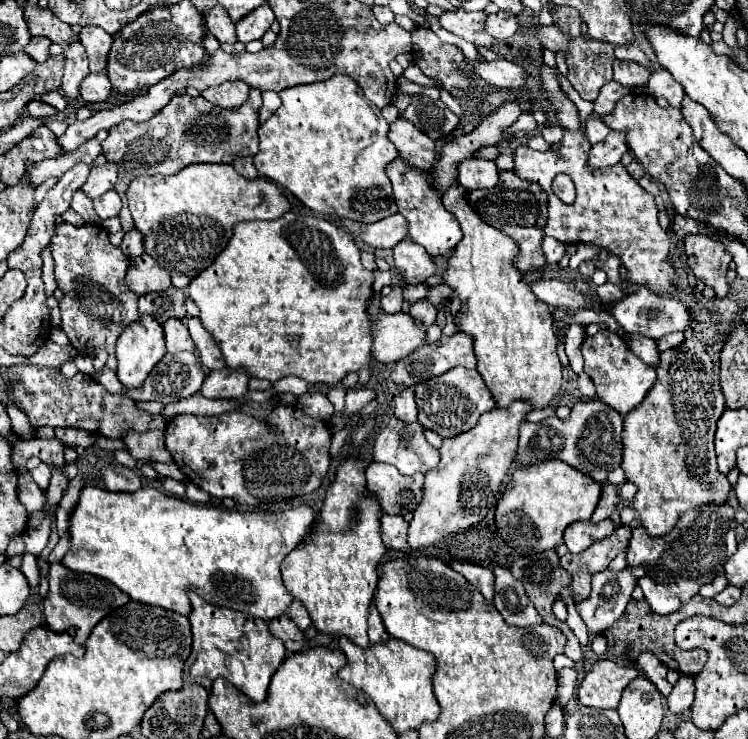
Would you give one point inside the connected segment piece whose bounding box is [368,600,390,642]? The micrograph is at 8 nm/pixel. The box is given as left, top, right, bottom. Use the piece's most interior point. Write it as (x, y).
(376, 631)

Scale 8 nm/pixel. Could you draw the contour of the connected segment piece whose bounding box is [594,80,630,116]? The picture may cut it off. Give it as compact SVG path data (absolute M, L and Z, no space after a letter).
M610 80L608 84L604 84L604 86L600 88L598 98L594 100L594 112L596 112L598 116L612 114L614 106L616 106L616 100L620 100L620 98L626 96L626 94L630 94L628 88L620 86L616 80Z

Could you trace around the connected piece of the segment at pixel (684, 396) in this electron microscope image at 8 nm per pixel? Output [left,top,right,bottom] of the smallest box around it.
[622,336,732,536]

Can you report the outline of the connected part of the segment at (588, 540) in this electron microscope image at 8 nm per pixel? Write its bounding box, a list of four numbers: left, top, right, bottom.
[564,520,614,554]

